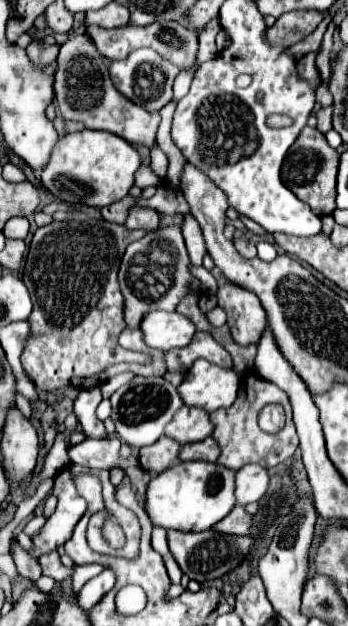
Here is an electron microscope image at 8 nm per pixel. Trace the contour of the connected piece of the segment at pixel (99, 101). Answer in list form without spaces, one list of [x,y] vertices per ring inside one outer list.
[[[82,34],[70,36],[60,46],[58,72],[56,72],[56,84],[54,84],[60,114],[64,116],[64,120],[84,122],[84,126],[90,130],[106,130],[128,140],[130,144],[152,148],[156,144],[160,114],[146,112],[138,108],[134,102],[130,102],[128,98],[124,98],[122,94],[116,94],[116,88],[112,86],[112,80],[108,74],[108,66],[104,64],[106,64],[104,56]]]

